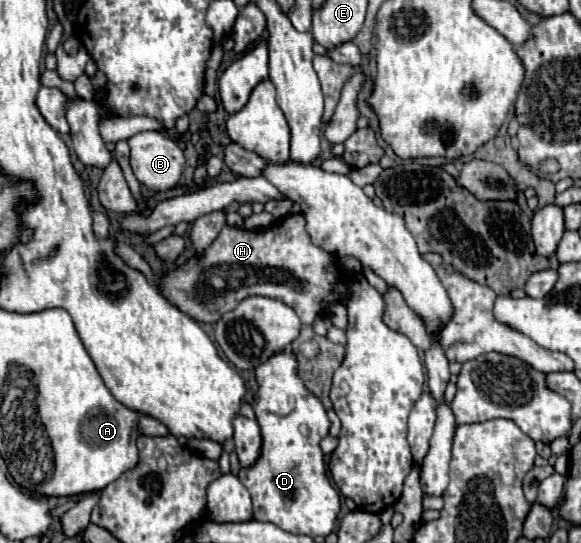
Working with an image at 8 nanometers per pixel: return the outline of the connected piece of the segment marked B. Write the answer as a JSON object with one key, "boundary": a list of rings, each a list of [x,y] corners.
{"boundary":[[[142,131],[128,139],[130,167],[140,183],[152,191],[176,187],[184,171],[184,153],[176,141],[158,131]]]}

